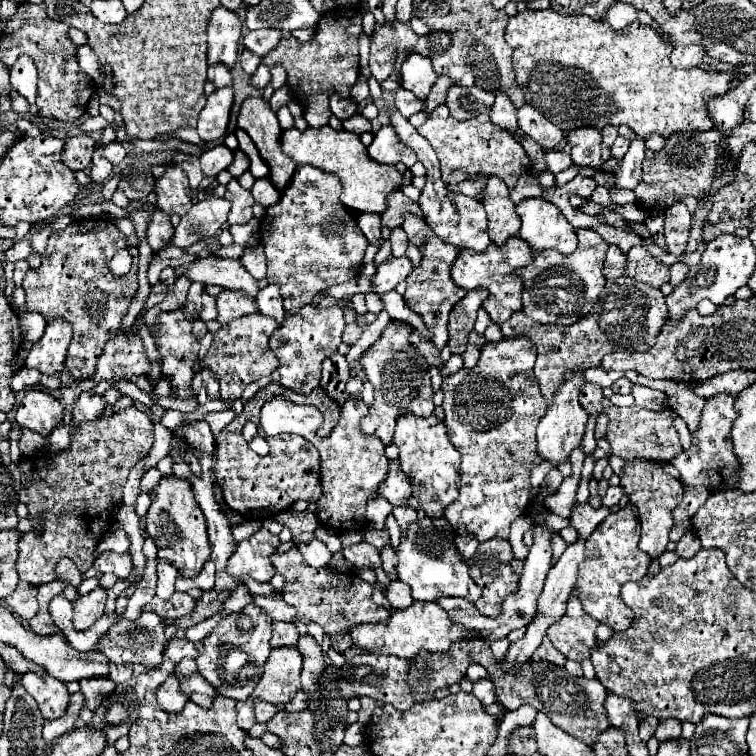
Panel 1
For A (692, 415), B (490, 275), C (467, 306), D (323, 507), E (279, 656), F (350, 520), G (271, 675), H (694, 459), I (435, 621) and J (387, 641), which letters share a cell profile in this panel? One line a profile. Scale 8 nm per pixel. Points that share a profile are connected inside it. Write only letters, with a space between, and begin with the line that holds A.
A
B
C
D F
E G
H
I J

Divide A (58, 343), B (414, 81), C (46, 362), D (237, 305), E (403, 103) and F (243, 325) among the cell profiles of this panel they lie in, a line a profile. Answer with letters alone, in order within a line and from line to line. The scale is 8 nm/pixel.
A C
B
D
E
F

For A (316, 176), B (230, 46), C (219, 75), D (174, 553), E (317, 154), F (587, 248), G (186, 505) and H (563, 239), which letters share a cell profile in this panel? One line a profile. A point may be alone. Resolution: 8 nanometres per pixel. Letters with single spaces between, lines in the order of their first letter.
A
B
C
D G
E
F
H

